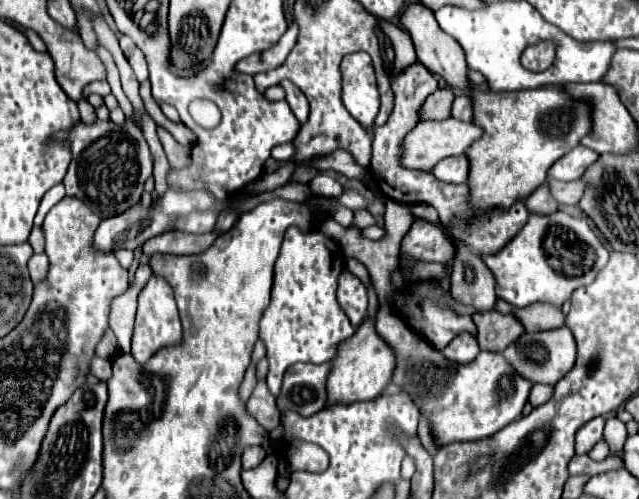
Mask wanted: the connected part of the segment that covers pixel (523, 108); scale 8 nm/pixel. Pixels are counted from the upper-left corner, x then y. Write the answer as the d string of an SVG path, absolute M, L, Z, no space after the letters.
M540 86L532 90L520 90L520 92L472 92L474 102L474 124L484 128L484 136L476 140L468 148L470 158L470 176L468 186L472 190L470 202L476 204L476 208L510 208L514 200L526 198L528 192L534 192L542 182L546 182L546 172L550 166L568 154L572 148L580 144L584 136L592 132L592 104L588 98L574 98L570 96L564 86Z

